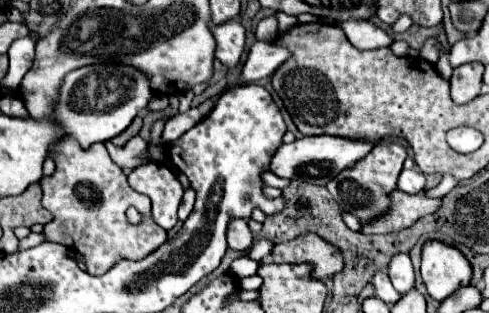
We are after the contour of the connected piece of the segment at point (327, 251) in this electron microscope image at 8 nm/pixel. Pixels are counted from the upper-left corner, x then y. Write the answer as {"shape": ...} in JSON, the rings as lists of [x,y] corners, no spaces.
{"shape":[[[307,232],[289,242],[277,244],[273,248],[275,264],[313,264],[315,278],[331,278],[343,270],[343,254],[333,244],[319,238],[319,234]]]}

